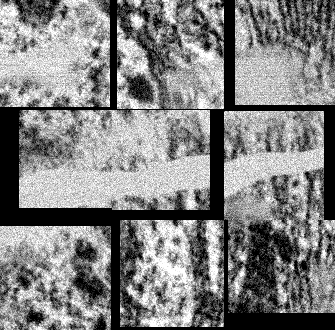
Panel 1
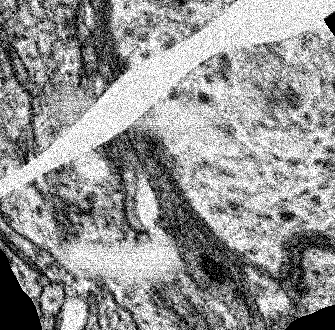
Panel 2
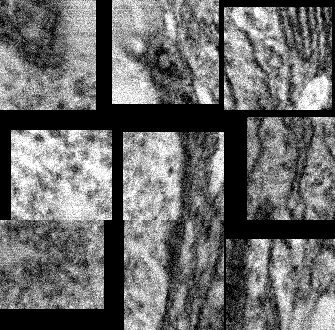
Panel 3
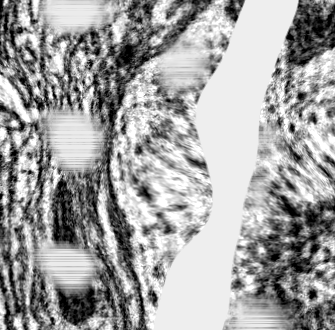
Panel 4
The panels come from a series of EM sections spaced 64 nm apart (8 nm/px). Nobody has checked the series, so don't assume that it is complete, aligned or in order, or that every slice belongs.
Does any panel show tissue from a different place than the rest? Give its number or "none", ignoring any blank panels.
none

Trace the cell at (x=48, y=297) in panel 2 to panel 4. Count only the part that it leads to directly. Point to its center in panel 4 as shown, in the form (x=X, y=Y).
(x=4, y=119)

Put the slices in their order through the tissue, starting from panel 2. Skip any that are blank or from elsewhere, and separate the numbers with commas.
2, 3, 4, 1

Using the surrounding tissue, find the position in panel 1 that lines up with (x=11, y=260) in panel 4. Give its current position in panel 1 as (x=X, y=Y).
(x=321, y=272)

